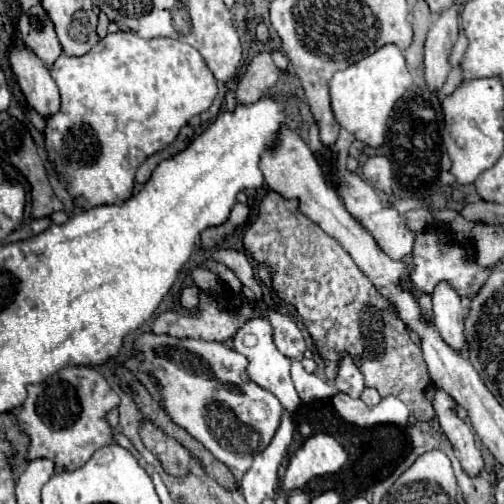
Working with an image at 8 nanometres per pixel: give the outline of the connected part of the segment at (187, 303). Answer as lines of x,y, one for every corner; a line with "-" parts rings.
188,286
182,290
180,294
180,304
186,308
186,310
194,310
198,308
198,302
200,302
200,288
198,286

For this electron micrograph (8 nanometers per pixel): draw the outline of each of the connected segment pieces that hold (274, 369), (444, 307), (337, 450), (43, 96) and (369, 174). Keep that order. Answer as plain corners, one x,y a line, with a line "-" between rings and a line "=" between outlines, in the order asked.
248,318
232,336
232,344
234,344
236,352
244,354
250,360
250,364
248,364
250,380
256,382
258,386
270,390
280,400
280,404
292,414
292,412
296,412
300,398
298,398
298,392
294,390
292,378
290,378
290,360
278,352
272,336
274,336
274,328
266,318
=
442,282
440,286
436,286
432,304
434,304
434,326
440,332
442,340
456,352
466,350
468,344
464,336
464,312
460,306
460,298
456,298
456,292
446,282
=
322,432
314,434
290,458
290,464
286,468
284,482
282,482
286,500
290,492
304,490
310,478
338,472
346,464
346,460
348,460
348,454
332,436
=
14,40
10,46
10,68
18,76
16,82
28,104
44,118
56,114
60,108
58,86
44,62
22,40
=
374,156
370,158
364,168
364,178
382,194
390,196
392,194
392,164
386,156

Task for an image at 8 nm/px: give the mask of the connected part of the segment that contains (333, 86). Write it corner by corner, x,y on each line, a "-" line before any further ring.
386,44
374,54
334,74
334,78
330,80
330,98
334,116
342,128
346,128
350,134
356,136
356,140
362,140
364,144
378,148
384,144
388,130
386,124
394,104
406,94
410,86
412,86
412,74
406,66
402,50
398,46

